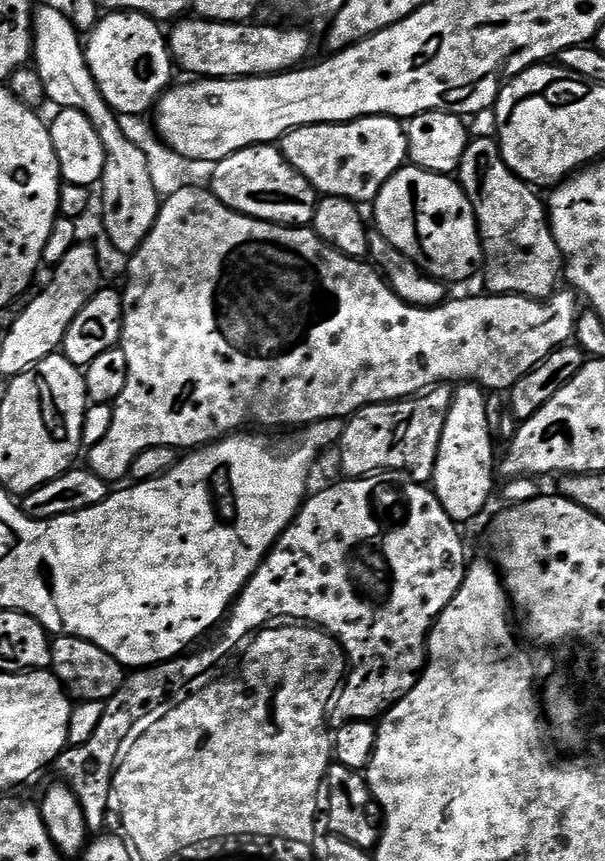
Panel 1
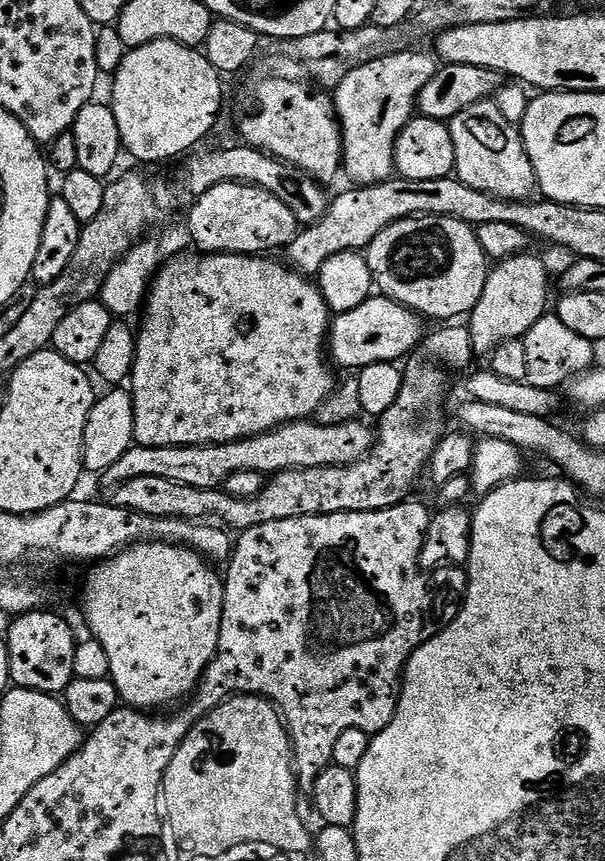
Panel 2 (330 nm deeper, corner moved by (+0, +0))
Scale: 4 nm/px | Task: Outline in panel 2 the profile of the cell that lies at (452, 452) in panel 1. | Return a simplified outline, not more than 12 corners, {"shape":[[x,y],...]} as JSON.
{"shape":[[548,268],[489,271],[466,324],[477,357],[523,341],[549,311]]}

